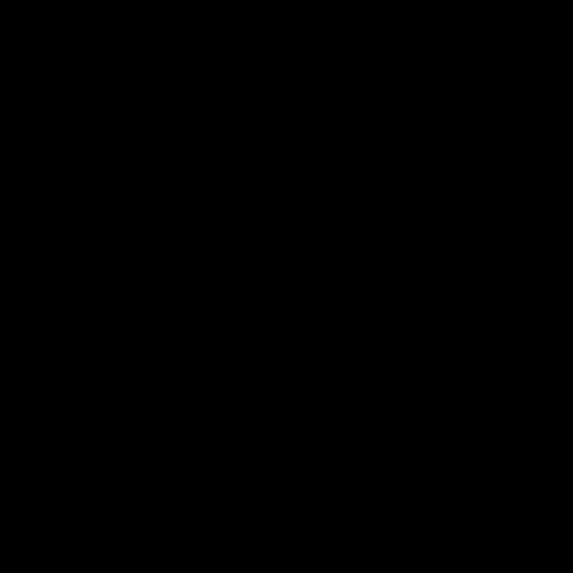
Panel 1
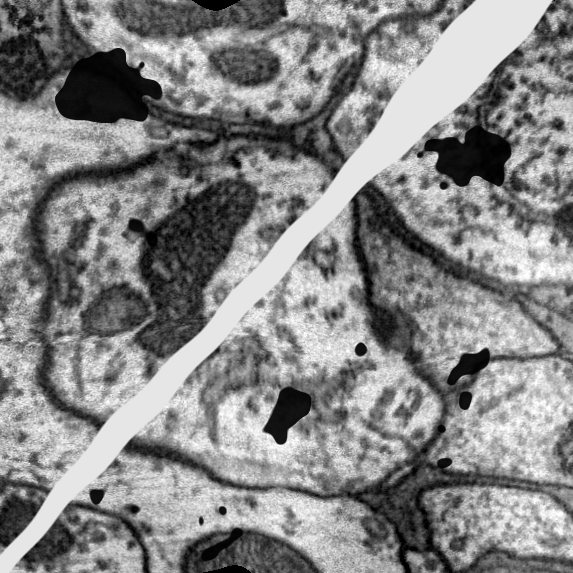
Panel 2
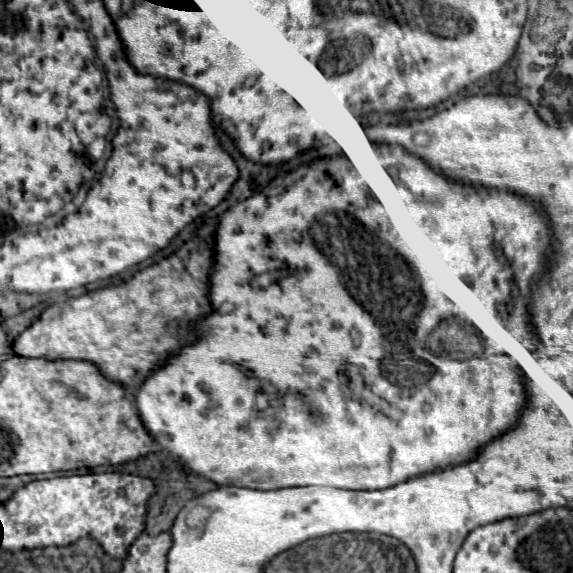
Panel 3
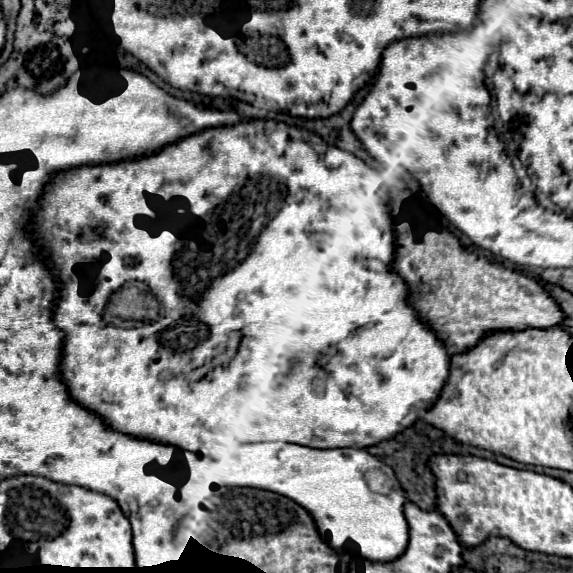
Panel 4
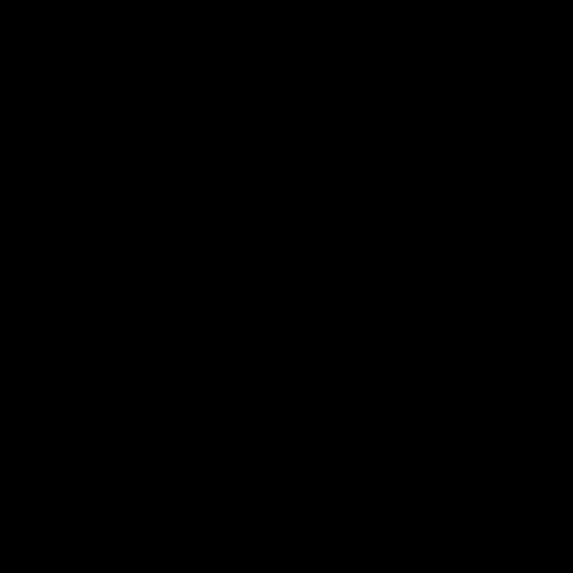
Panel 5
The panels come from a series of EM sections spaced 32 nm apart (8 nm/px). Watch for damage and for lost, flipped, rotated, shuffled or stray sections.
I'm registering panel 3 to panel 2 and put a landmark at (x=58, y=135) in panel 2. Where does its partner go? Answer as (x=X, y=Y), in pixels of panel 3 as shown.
(x=525, y=160)

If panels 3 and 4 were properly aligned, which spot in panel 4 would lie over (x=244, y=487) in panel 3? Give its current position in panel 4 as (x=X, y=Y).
(x=335, y=446)

